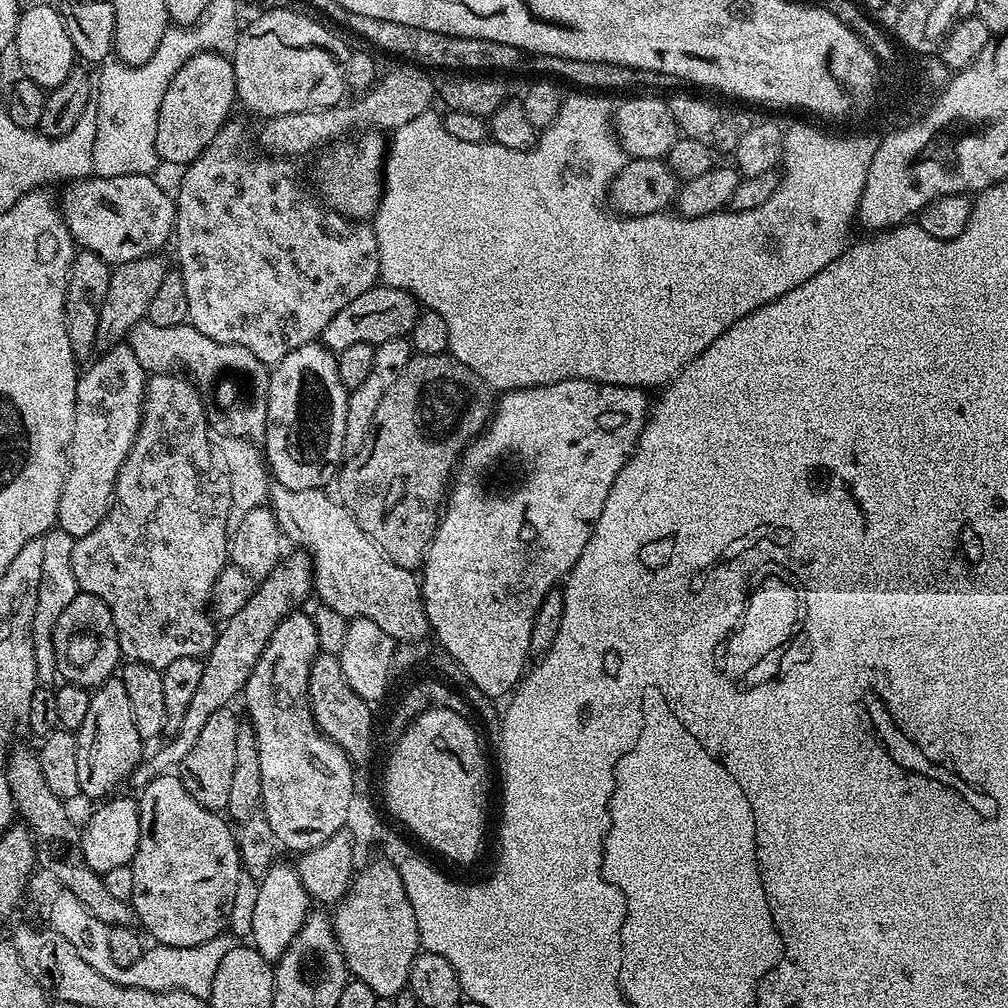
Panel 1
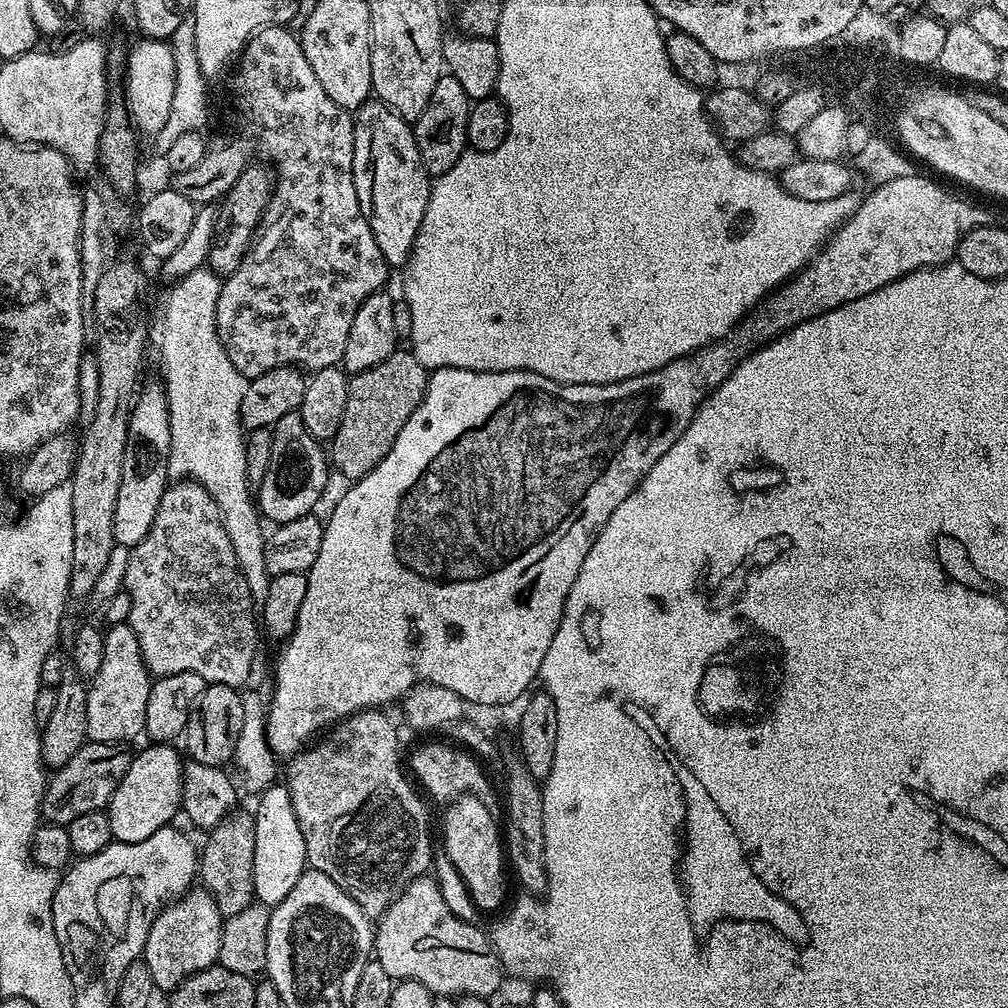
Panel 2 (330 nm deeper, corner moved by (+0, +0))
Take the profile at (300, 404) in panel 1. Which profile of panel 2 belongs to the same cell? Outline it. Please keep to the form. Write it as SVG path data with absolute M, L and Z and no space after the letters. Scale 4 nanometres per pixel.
M299 411L291 412L290 414L286 414L282 419L275 424L272 428L272 449L270 450L270 466L266 470L266 474L264 475L264 481L258 485L258 511L263 517L265 521L273 520L271 523L273 525L279 526L281 524L285 524L286 522L294 522L294 518L302 518L303 516L309 515L313 511L312 508L316 503L320 500L320 495L324 492L324 487L328 484L328 468L330 472L330 460L326 455L325 449L324 452L322 449L321 441L315 440L314 437L310 434L310 430L306 430L306 426L302 422L302 418L300 417Z

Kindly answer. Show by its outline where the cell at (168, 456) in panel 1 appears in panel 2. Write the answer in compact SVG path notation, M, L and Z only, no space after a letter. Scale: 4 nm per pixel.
M177 480L165 488L146 538L130 550L123 589L130 596L126 623L134 630L138 646L142 646L142 658L153 677L193 672L208 684L239 689L249 683L248 675L256 660L258 612L252 609L252 591L240 573L218 506L198 481Z

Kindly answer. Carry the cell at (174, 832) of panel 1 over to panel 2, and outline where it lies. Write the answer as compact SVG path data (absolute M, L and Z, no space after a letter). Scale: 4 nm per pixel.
M193 886L179 897L175 902L169 903L156 915L150 926L150 934L146 938L146 946L142 959L150 968L153 986L164 994L171 993L184 980L190 979L194 974L205 972L213 967L220 959L220 947L222 946L222 930L225 917L220 915L214 898L202 886Z

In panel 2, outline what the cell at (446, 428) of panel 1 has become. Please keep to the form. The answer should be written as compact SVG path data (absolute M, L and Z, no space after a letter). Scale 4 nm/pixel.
M397 350L378 366L365 372L355 373L348 381L346 394L346 414L342 414L342 426L330 442L330 460L345 476L345 481L361 480L368 471L394 446L394 438L406 426L410 414L424 401L424 391L428 389L429 369L414 358L411 350Z

